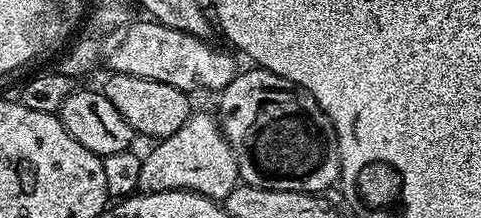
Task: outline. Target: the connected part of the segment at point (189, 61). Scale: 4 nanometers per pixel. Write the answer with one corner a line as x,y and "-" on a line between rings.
150,19
132,24
108,57
111,72
136,75
154,82
168,83
185,93
198,89
221,91
238,72
235,59
210,47
203,38
188,35
176,28
164,27

